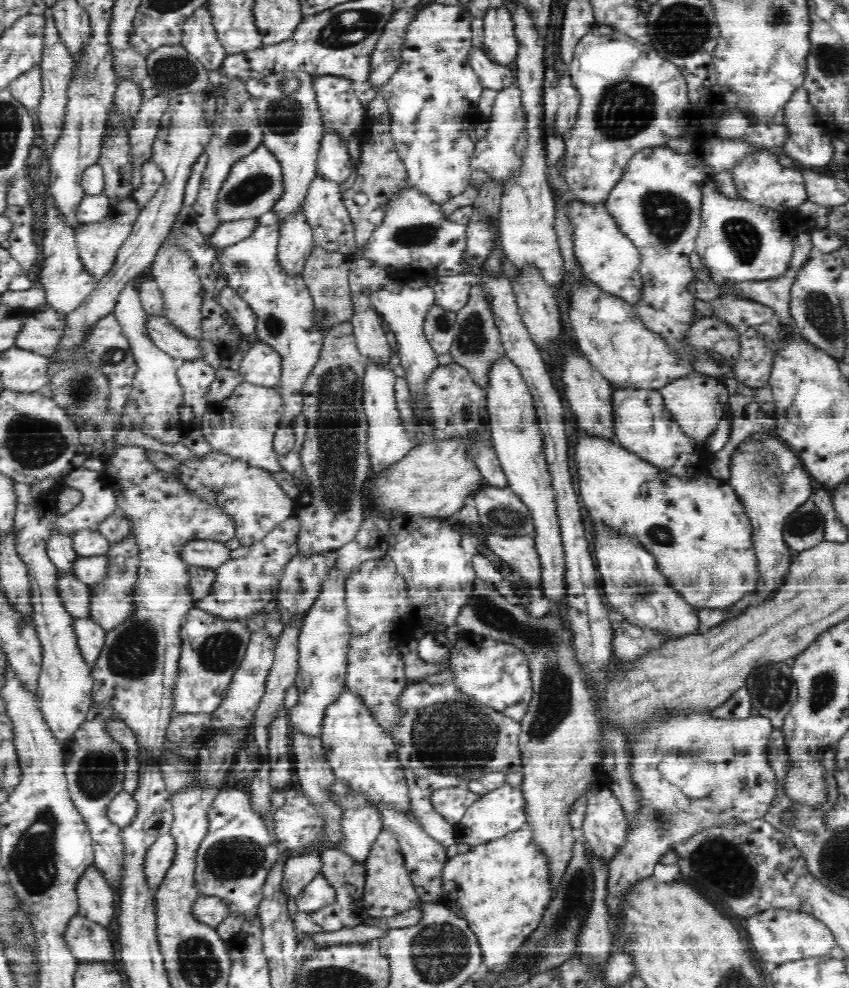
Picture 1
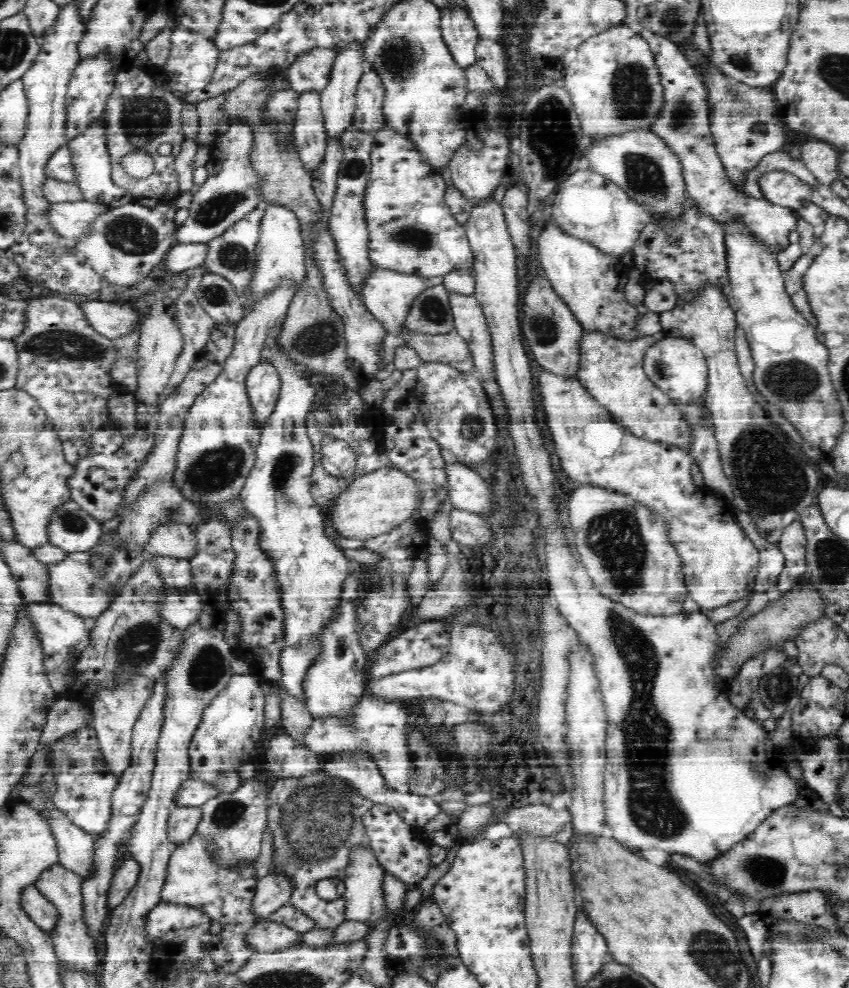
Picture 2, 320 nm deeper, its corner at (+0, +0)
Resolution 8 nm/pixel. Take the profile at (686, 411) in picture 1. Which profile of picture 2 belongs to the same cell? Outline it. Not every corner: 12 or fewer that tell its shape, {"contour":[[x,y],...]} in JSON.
{"contour":[[665,336],[644,356],[644,370],[680,405],[703,404],[704,353]]}

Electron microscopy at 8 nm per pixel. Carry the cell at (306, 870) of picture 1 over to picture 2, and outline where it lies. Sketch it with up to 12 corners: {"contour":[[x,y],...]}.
{"contour":[[271,869],[256,884],[252,912],[266,919],[290,905],[294,884]]}

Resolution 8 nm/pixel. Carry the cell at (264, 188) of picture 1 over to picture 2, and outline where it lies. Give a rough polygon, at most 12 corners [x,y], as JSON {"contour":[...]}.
{"contour":[[242,119],[212,144],[178,243],[208,243],[264,204]]}

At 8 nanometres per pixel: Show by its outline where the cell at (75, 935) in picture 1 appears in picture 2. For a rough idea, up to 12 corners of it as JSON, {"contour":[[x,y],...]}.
{"contour":[[34,885],[24,888],[24,911],[42,930],[60,922],[58,907]]}

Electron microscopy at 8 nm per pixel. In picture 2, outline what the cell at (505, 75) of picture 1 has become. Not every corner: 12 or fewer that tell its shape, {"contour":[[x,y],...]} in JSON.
{"contour":[[463,8],[442,9],[440,27],[456,63],[478,63],[479,34]]}

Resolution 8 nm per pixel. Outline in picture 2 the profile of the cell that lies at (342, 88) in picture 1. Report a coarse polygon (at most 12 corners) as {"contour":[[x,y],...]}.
{"contour":[[304,54],[283,77],[300,95],[322,94],[337,58]]}

